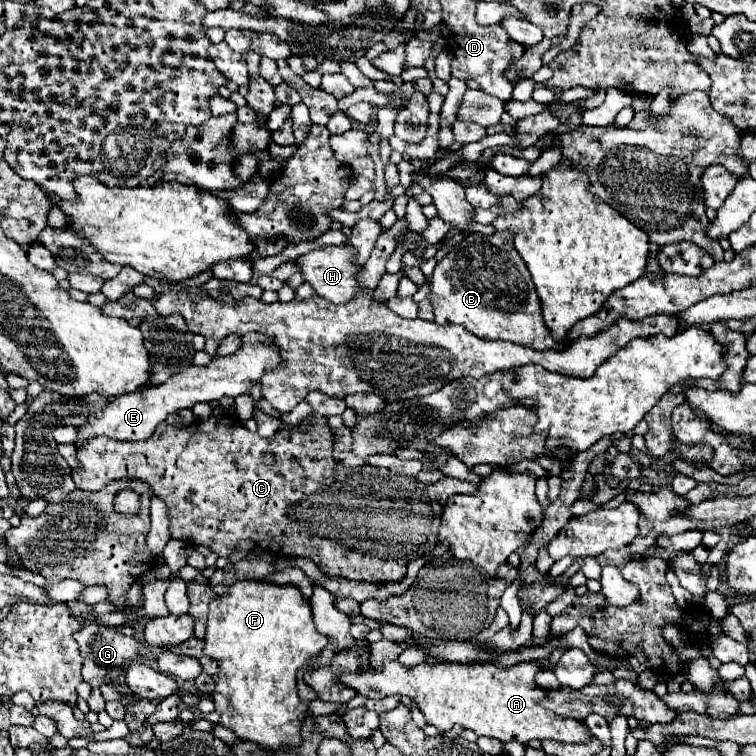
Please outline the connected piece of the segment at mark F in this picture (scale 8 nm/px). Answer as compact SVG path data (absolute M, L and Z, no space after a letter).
M243 579L233 583L225 595L211 601L205 635L205 655L219 661L213 701L215 711L221 715L221 725L261 747L279 749L283 745L299 745L299 729L305 719L307 703L297 695L297 669L301 669L309 657L321 653L325 645L327 637L315 629L309 599L305 599L297 587L275 585L265 579Z

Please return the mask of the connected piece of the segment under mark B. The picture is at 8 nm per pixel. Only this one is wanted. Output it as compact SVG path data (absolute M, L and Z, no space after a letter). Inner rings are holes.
M495 231L491 235L481 233L465 233L465 237L449 247L447 255L437 263L435 271L429 277L429 297L435 313L437 325L457 323L463 325L469 333L477 335L479 339L503 339L511 343L519 343L533 349L563 349L561 343L553 341L549 329L543 323L541 303L535 293L531 275L527 271L525 261L517 253L513 245L513 233L509 231Z

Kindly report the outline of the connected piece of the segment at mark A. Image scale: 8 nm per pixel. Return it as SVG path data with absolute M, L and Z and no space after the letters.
M383 661L379 671L365 669L361 673L341 675L339 681L367 699L383 699L385 695L407 695L419 703L427 725L439 731L451 731L453 725L475 731L479 737L493 737L503 743L519 741L527 745L529 741L555 739L563 743L587 743L591 731L585 723L575 719L563 719L543 707L547 693L535 683L535 673L539 665L535 661L517 663L509 669L485 665L457 665L457 663L419 663L415 667L405 667L403 663Z

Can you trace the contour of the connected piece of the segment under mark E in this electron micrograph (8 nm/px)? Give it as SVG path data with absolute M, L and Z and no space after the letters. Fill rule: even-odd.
M269 343L269 345L241 345L237 353L227 355L227 357L215 357L203 367L187 367L181 373L175 373L173 377L167 379L167 383L151 385L147 389L141 389L137 393L121 395L109 401L109 405L101 411L95 411L87 417L87 421L77 429L77 439L75 447L83 445L85 441L93 437L109 437L117 441L145 441L153 435L155 427L167 419L167 415L177 413L185 407L193 407L195 403L209 403L221 397L237 397L243 393L249 393L255 381L263 377L263 371L267 367L275 367L281 363L279 349Z

